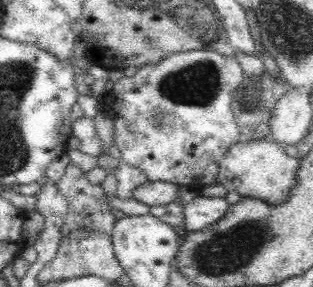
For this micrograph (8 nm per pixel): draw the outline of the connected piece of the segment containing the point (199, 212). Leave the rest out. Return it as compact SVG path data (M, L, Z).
M196 196L183 205L183 222L186 231L200 231L216 223L226 213L229 204L223 197Z

